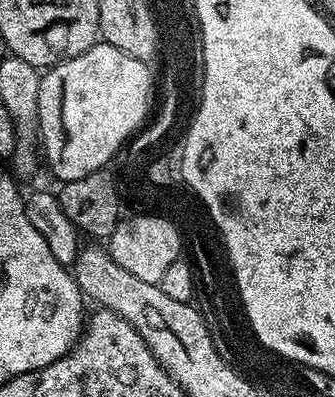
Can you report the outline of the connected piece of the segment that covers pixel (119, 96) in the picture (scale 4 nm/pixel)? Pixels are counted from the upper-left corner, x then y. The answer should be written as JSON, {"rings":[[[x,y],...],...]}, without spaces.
{"rings":[[[103,44],[92,46],[82,56],[74,56],[57,66],[45,69],[40,76],[38,88],[38,120],[40,128],[38,140],[42,145],[42,158],[48,161],[57,183],[77,182],[83,178],[91,178],[92,173],[109,165],[108,154],[117,150],[116,142],[127,143],[132,133],[145,125],[144,109],[152,104],[148,98],[151,88],[148,80],[153,71],[147,64],[131,59],[128,54],[116,54],[116,50],[107,50]]]}

